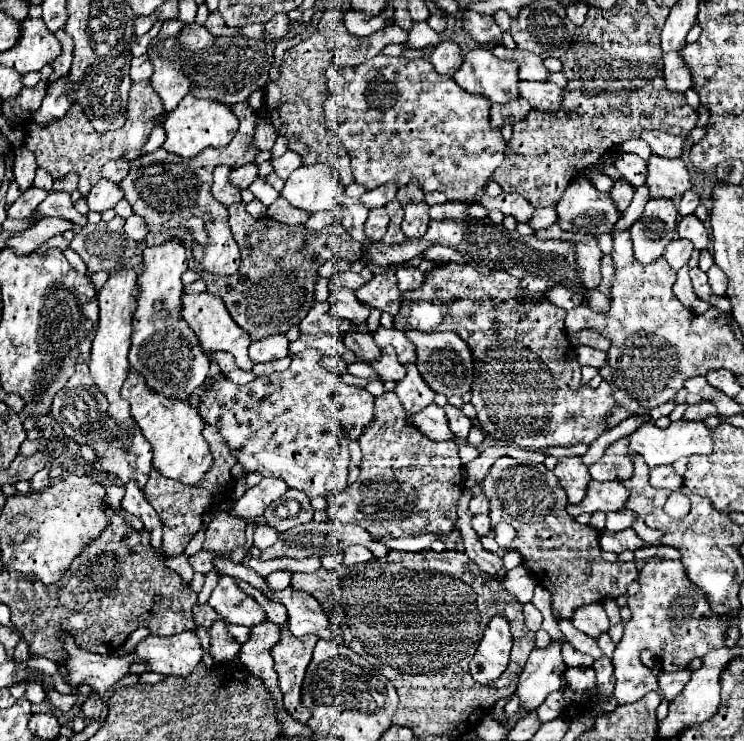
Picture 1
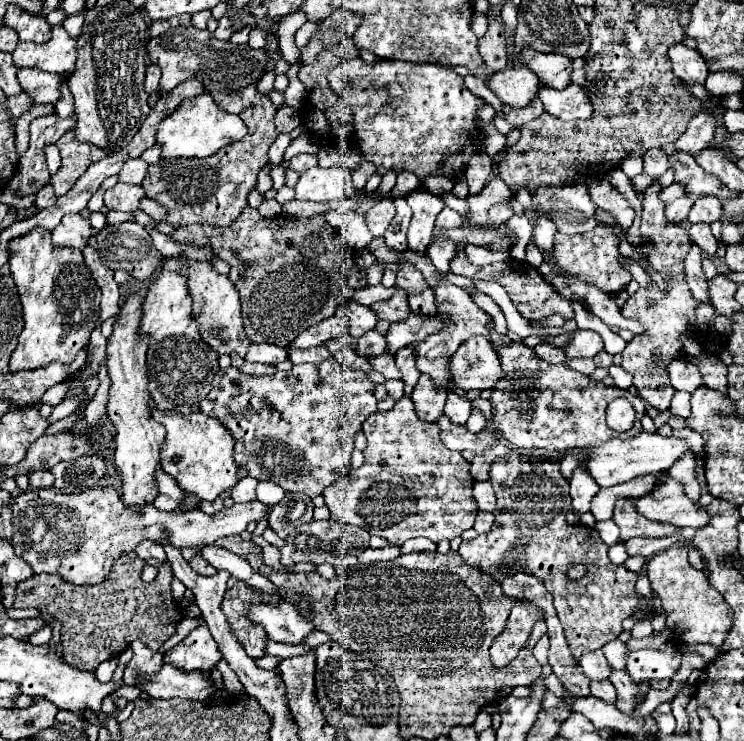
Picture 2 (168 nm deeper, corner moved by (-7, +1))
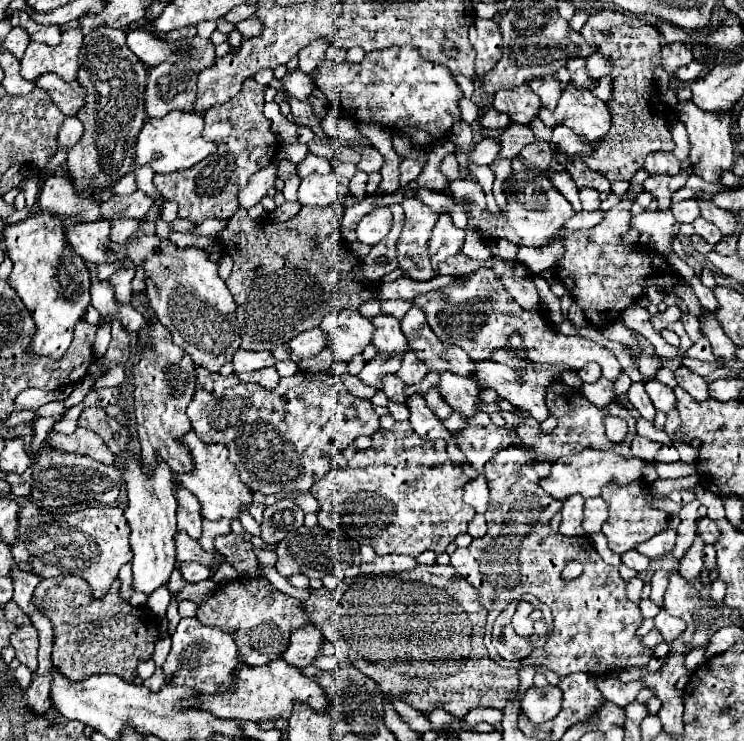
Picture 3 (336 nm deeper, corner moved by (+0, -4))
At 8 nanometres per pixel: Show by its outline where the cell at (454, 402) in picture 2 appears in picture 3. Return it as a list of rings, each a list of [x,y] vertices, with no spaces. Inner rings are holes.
[[[431,386],[427,392],[425,392],[425,402],[427,406],[437,414],[439,420],[445,420],[449,414],[451,414],[451,406],[441,398],[441,392],[437,386]]]

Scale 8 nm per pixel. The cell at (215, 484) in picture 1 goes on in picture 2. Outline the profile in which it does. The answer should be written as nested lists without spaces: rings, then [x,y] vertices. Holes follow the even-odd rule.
[[[184,493],[184,497],[182,497],[180,507],[176,509],[176,513],[186,513],[186,511],[198,509],[198,507],[200,507],[200,499],[194,493]]]

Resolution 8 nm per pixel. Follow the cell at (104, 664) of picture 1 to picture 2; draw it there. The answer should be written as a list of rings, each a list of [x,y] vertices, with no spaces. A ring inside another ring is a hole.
[[[164,663],[162,669],[156,673],[146,673],[146,675],[138,673],[136,681],[138,687],[150,697],[160,697],[160,699],[184,697],[196,701],[208,701],[214,697],[214,689],[202,671],[200,673],[182,671],[168,663]]]

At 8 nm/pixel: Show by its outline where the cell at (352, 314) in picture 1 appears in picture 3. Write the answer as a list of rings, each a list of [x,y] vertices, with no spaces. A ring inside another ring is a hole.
[[[341,310],[325,316],[321,330],[327,334],[327,346],[333,348],[335,358],[339,362],[349,362],[371,344],[375,326],[357,310]]]

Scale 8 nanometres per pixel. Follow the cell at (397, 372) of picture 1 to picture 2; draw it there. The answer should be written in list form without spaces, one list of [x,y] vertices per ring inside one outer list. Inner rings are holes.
[[[406,347],[406,359],[404,359],[404,367],[400,365],[398,369],[400,369],[400,373],[402,373],[402,381],[406,383],[406,385],[416,385],[416,381],[418,381],[418,377],[420,377],[420,371],[416,369],[416,365],[414,365],[414,353],[412,353],[412,349],[410,347]]]

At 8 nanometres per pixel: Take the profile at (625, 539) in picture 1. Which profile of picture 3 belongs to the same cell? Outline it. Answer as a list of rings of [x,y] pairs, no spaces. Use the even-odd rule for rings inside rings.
[[[629,550],[629,552],[625,552],[625,554],[621,556],[621,562],[623,562],[625,566],[637,570],[637,572],[645,572],[645,570],[649,568],[649,558],[643,556],[643,554],[639,554],[637,550]]]

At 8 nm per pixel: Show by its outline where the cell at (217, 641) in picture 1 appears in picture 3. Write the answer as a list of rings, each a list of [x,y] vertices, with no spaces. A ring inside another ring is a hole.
[[[235,578],[225,584],[217,584],[213,596],[199,604],[197,618],[207,626],[219,626],[227,630],[241,654],[241,662],[249,666],[269,664],[273,658],[281,658],[289,646],[293,630],[311,624],[299,600],[281,594],[267,578]]]

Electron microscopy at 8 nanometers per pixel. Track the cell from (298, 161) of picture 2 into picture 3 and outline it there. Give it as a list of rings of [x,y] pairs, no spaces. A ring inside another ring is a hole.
[[[309,154],[303,162],[297,164],[297,174],[299,174],[301,178],[305,178],[305,176],[309,176],[309,174],[313,174],[313,172],[317,172],[317,174],[329,174],[329,172],[333,172],[333,170],[335,170],[335,168],[333,168],[331,162],[327,162],[325,158],[313,156],[313,154]]]

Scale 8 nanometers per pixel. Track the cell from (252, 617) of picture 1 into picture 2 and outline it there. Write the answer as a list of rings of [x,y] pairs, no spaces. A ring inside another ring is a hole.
[[[286,601],[280,605],[254,603],[248,607],[248,619],[262,625],[272,641],[290,645],[298,645],[314,629],[314,625],[304,621],[304,617],[300,617],[300,613],[296,613],[296,609]]]

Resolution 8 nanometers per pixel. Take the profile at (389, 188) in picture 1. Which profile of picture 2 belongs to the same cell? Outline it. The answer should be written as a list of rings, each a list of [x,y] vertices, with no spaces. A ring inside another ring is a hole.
[[[400,173],[398,179],[396,179],[396,187],[392,189],[390,199],[394,201],[394,199],[398,199],[398,197],[404,197],[404,195],[412,193],[412,191],[418,189],[418,187],[420,187],[420,181],[418,181],[418,177],[416,177],[414,173]]]

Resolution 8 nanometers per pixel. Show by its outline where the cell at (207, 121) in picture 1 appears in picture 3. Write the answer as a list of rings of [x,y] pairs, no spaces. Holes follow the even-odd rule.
[[[179,110],[169,112],[165,118],[149,118],[137,136],[135,148],[135,164],[137,166],[151,166],[159,174],[171,174],[177,170],[185,170],[195,166],[211,152],[217,150],[215,142],[207,142],[201,136],[203,132],[203,118],[195,114],[185,114]]]

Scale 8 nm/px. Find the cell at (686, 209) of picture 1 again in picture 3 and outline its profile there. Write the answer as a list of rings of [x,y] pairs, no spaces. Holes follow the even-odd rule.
[[[701,216],[693,222],[693,226],[695,226],[695,234],[699,234],[701,238],[705,238],[709,244],[717,244],[717,242],[723,240],[721,230],[717,230],[717,226],[713,226],[711,222],[707,222],[707,220],[701,218]]]

